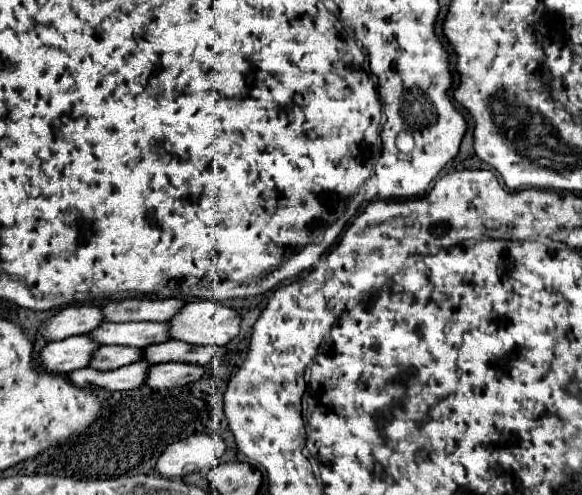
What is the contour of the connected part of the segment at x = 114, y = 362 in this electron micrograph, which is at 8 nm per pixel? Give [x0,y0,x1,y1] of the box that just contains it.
[89,346,141,370]

